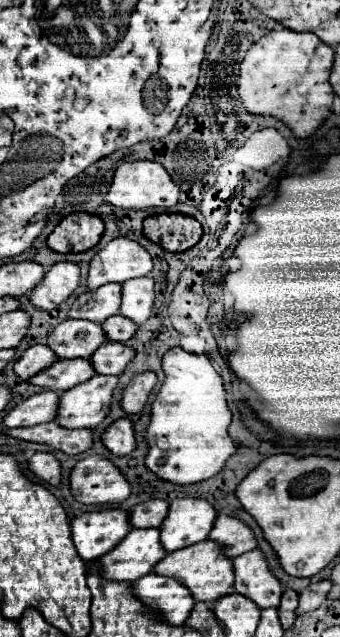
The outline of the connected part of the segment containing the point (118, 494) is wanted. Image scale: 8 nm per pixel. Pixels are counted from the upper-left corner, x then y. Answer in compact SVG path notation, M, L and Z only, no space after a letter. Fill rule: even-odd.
M101 455L77 461L69 475L69 487L83 505L117 505L131 495L131 485L121 471Z

